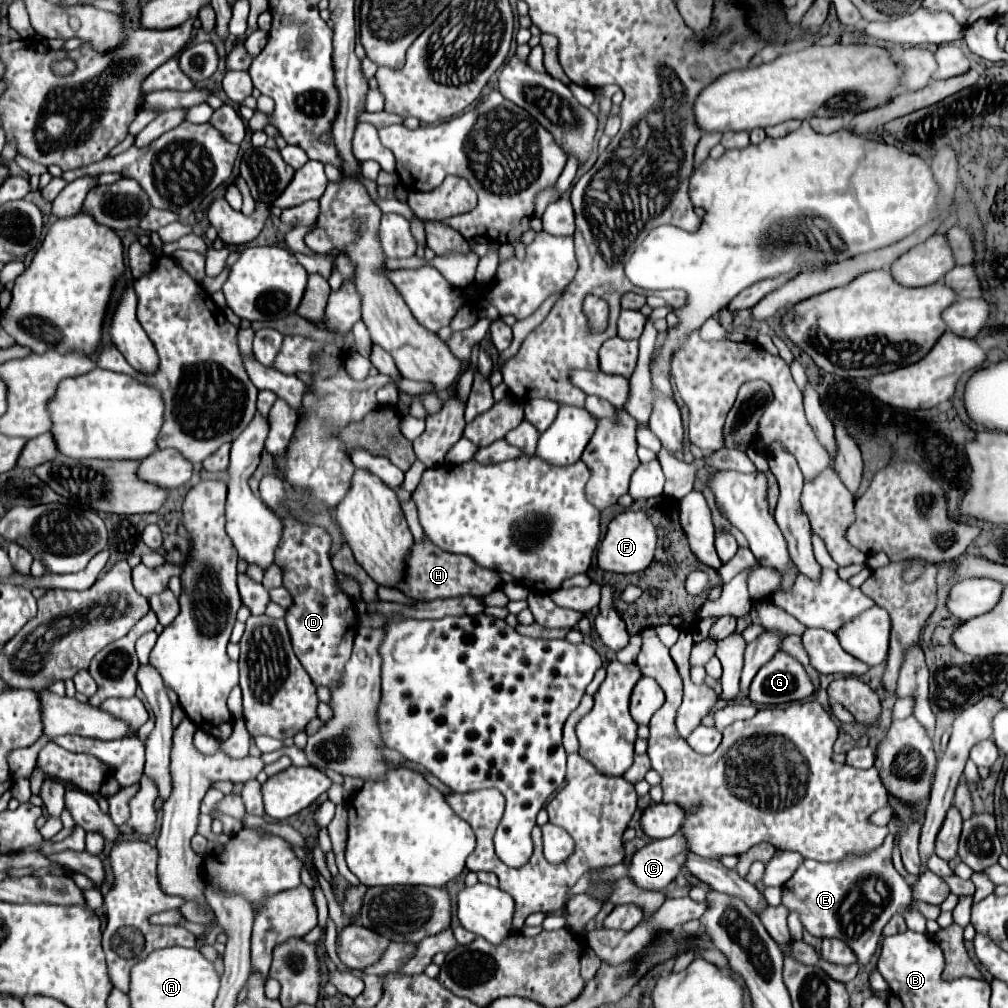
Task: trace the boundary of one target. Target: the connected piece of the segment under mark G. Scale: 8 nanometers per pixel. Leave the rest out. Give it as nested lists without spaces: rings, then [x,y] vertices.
[[[781,651],[759,669],[749,688],[749,698],[759,705],[801,701],[811,693],[813,683],[803,665]]]

